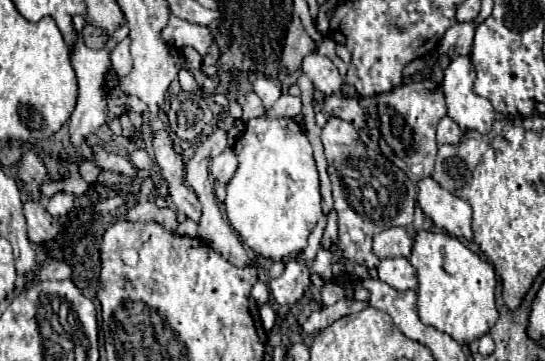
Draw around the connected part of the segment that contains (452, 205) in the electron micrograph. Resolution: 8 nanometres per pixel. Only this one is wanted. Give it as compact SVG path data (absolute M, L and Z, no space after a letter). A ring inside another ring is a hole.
M425 177L425 181L419 181L417 203L423 209L423 213L431 217L435 227L459 239L467 239L467 241L473 239L471 207L463 199L445 191L431 177Z

